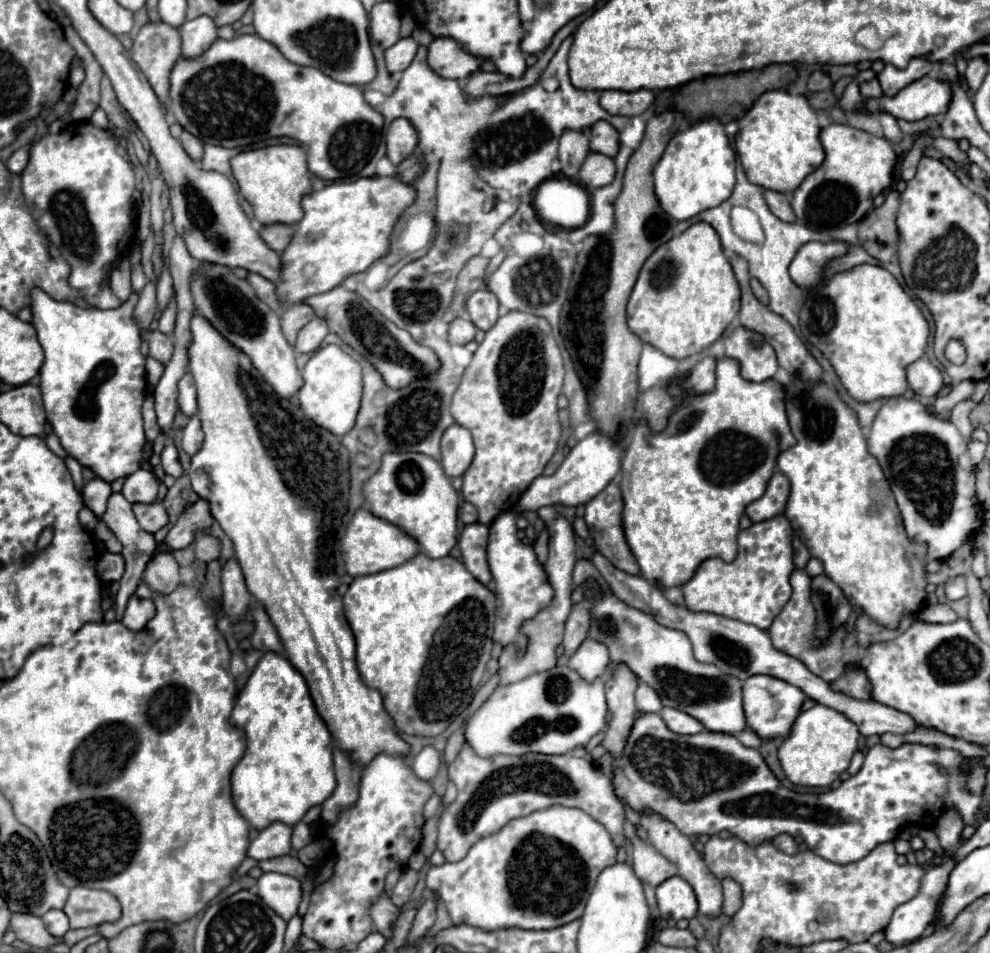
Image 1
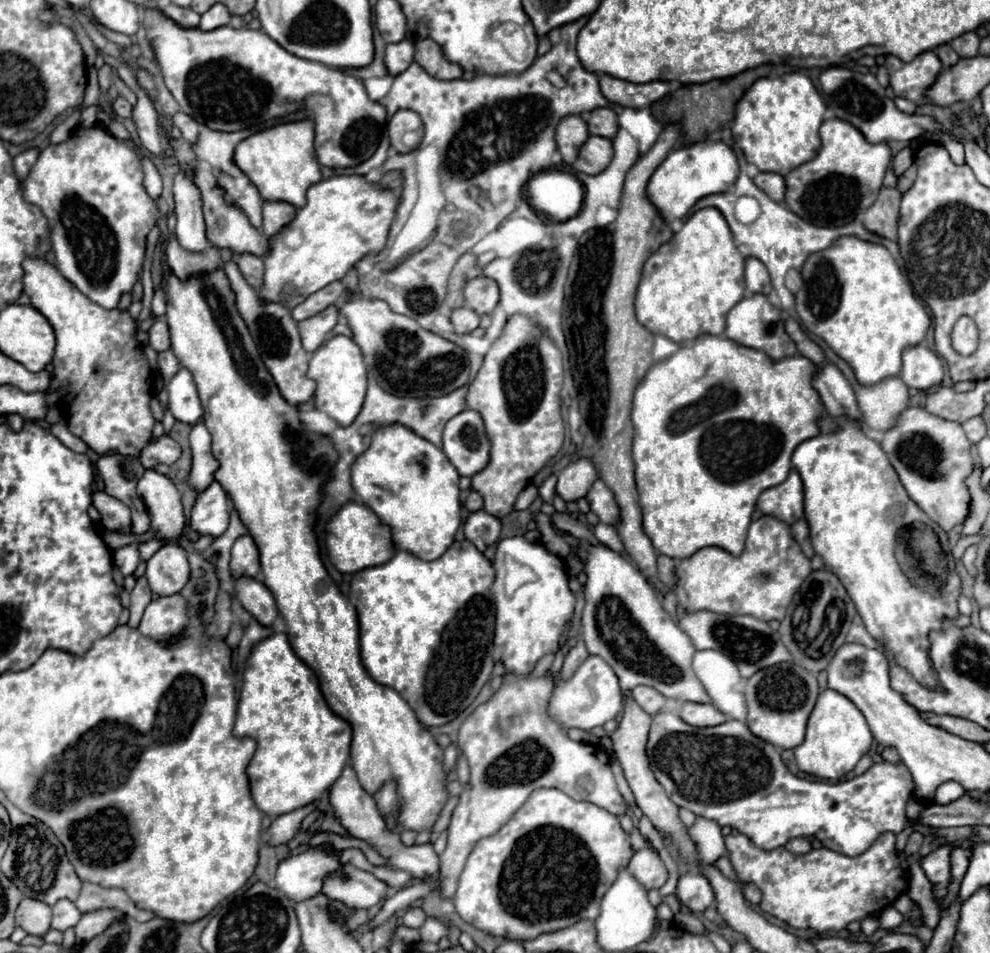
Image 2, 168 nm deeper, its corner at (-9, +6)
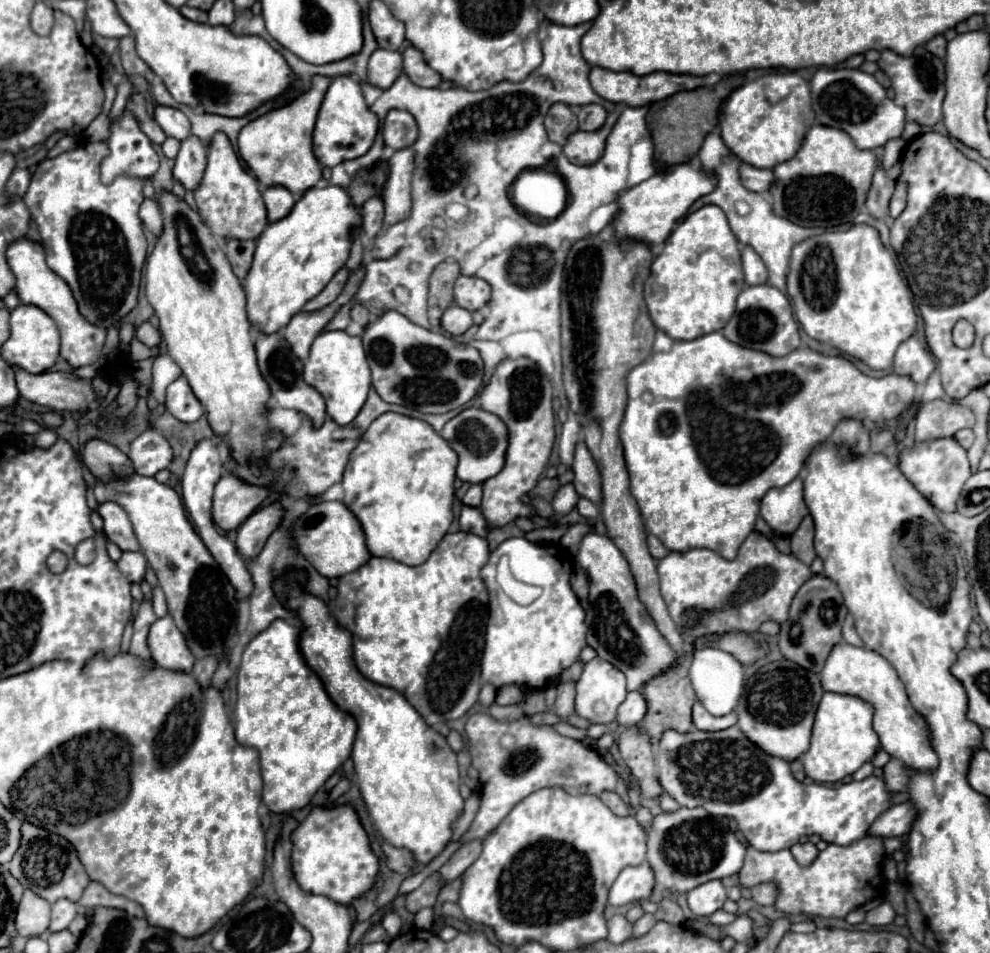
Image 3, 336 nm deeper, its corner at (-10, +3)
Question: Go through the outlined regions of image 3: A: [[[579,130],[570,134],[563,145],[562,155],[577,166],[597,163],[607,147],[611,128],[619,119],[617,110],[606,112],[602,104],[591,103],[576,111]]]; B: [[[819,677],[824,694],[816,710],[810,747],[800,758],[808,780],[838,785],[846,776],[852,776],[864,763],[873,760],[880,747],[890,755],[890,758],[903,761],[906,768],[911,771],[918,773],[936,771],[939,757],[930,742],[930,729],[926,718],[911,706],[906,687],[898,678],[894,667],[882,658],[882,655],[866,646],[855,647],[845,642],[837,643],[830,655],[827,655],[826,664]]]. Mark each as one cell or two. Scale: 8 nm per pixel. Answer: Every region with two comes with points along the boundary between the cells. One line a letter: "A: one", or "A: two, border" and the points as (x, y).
A: two, border (609, 112), (600, 128), (591, 131), (579, 130)
B: two, border (824, 692), (851, 694), (865, 700), (873, 708), (872, 727), (880, 746)

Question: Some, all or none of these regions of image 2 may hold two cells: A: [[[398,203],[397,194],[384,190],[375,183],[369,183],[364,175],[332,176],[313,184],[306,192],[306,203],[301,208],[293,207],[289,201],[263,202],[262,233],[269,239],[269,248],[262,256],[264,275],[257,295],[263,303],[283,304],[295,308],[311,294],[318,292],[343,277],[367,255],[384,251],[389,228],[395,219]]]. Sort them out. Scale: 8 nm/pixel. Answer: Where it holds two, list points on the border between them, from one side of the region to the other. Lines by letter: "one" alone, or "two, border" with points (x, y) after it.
A: two, border (298, 209), (287, 223), (267, 238)

